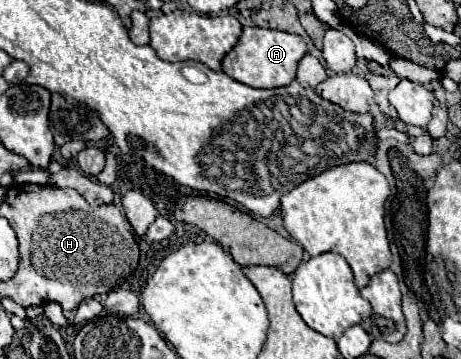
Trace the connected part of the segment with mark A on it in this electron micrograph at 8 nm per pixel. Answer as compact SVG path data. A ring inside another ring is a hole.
M244 27L238 43L222 59L222 71L234 81L240 81L250 87L260 87L260 89L286 87L296 79L296 65L304 55L306 55L306 43L300 35L262 29L262 27Z

